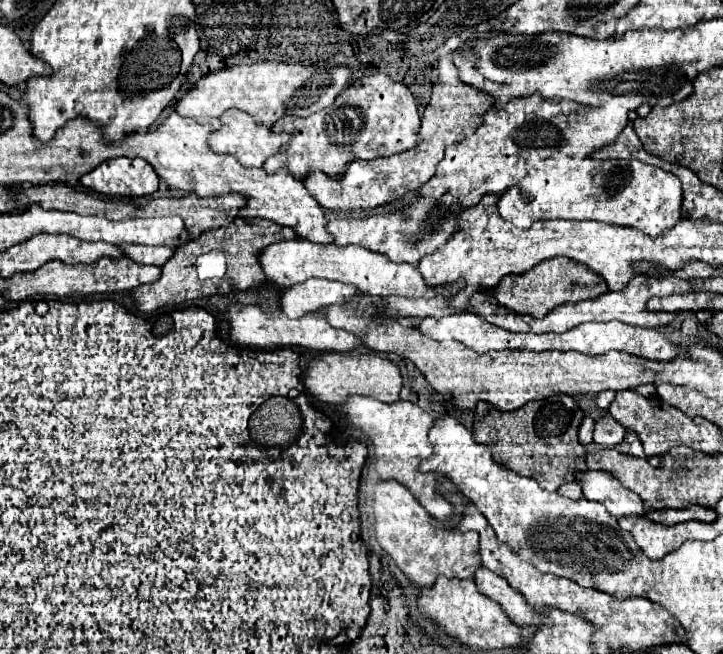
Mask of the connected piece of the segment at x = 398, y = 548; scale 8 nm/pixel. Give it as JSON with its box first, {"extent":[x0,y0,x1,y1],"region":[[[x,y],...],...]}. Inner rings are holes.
{"extent":[373,481,481,589],"region":[[[379,481],[373,489],[375,511],[375,537],[389,553],[395,565],[419,587],[427,589],[439,575],[461,577],[463,563],[481,563],[477,531],[459,533],[433,525],[433,517],[413,499],[413,493],[397,481]]]}

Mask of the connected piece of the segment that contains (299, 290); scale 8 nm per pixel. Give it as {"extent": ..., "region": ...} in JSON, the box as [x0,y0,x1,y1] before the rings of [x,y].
{"extent":[281,279,357,319],"region":[[[307,279],[305,283],[283,289],[281,309],[289,319],[299,319],[327,305],[343,305],[357,295],[357,287],[339,281]]]}

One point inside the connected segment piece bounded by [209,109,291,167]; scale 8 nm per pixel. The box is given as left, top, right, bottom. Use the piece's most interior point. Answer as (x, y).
(250, 142)

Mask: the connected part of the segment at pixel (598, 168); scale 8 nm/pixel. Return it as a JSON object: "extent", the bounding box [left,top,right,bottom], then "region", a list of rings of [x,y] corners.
{"extent":[497,159,681,237],"region":[[[545,159],[529,171],[521,183],[509,187],[497,201],[499,215],[519,229],[539,219],[601,221],[633,227],[651,237],[671,229],[681,219],[681,181],[659,167],[641,161],[595,161],[595,159]]]}

